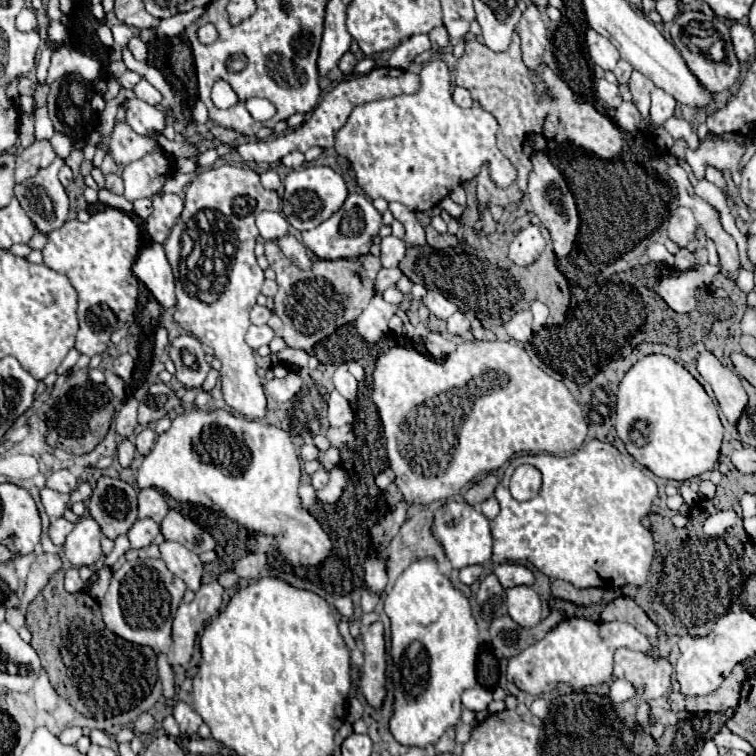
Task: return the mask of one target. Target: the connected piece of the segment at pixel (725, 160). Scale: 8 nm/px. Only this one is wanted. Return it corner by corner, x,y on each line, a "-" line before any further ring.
705,139
701,141
701,147
697,151
687,149
687,163
693,169
693,175
697,179
703,179
705,167
713,165
721,171
731,171
733,177
737,175
737,165
741,161
741,155
745,153
745,147
735,141
713,141

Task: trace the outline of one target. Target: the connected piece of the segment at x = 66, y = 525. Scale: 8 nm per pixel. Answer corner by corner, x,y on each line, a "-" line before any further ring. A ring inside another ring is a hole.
63,517
53,519
51,521
51,527
49,527
49,537
51,537
51,541
55,545
63,545
65,543
65,537
71,533
71,529
73,529
73,525
67,519
63,519

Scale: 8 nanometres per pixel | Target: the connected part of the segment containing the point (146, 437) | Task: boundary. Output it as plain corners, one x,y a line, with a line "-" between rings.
145,427
141,433
137,433
137,439
135,439
137,451
141,455
147,455
151,451
151,445
155,443
155,437
157,437
157,433
153,429
149,429
149,427

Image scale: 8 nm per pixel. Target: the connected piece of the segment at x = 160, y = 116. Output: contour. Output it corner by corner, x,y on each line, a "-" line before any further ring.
131,99
127,103
127,123
131,125
133,131
141,135
149,135
149,131
163,131
165,123
171,121
163,111
157,107
141,101
141,99

